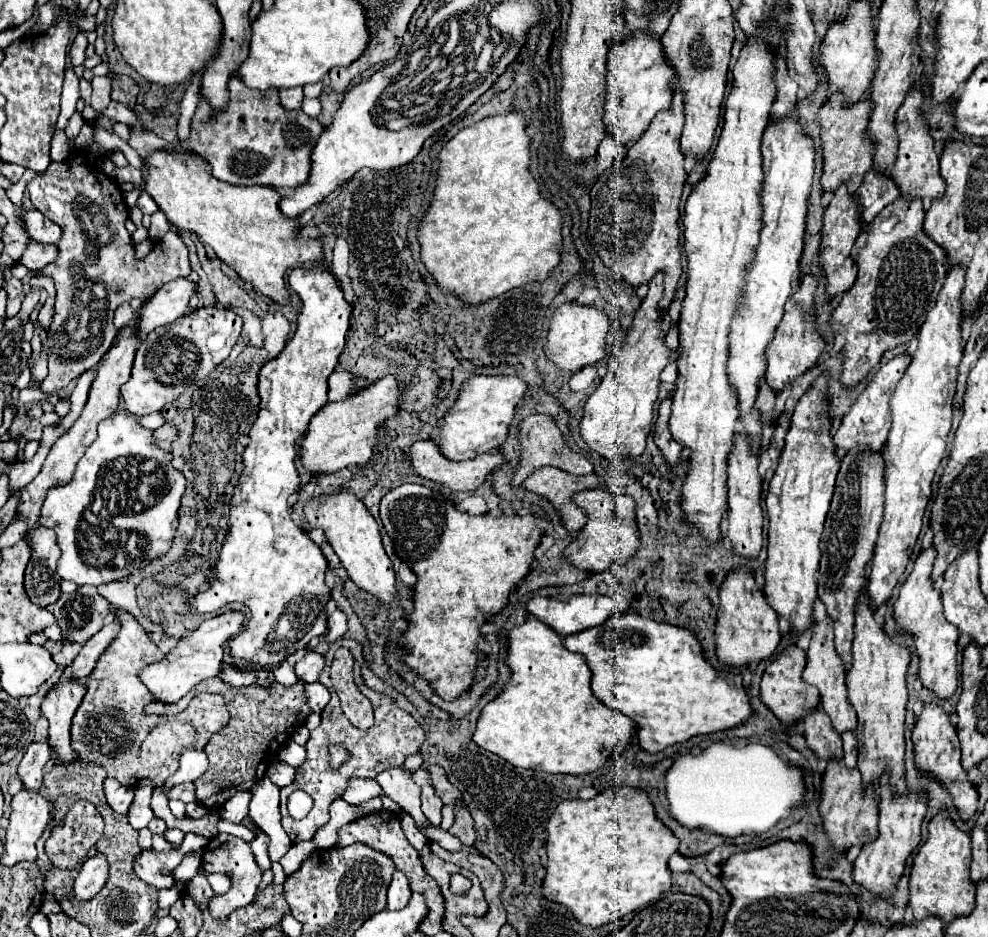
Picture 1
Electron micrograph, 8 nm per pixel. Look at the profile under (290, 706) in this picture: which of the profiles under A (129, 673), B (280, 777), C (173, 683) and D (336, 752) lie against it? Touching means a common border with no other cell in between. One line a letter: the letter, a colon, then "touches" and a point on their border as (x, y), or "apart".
A: touches (226, 709)
B: touches (269, 767)
C: touches (208, 679)
D: apart

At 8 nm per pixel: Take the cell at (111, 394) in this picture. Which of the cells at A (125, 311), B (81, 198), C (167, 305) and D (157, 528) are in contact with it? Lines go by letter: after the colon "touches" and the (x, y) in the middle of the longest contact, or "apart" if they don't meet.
A: touches (125, 325)
B: touches (103, 357)
C: touches (135, 333)
D: touches (75, 467)

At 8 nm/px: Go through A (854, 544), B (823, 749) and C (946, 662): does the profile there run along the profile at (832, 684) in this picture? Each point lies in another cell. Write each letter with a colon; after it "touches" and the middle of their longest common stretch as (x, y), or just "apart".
A: touches (834, 642)
B: touches (830, 719)
C: apart

